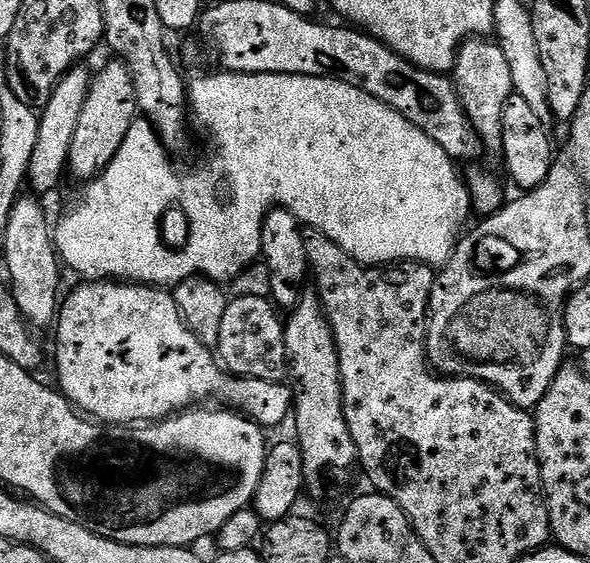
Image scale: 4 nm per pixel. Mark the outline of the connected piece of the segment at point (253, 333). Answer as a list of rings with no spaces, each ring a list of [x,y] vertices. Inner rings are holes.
[[[232,297],[226,312],[222,314],[218,343],[214,349],[221,366],[234,377],[279,382],[288,377],[284,321],[276,306],[267,297]]]

